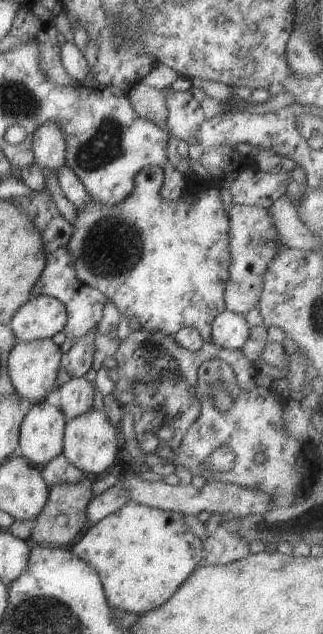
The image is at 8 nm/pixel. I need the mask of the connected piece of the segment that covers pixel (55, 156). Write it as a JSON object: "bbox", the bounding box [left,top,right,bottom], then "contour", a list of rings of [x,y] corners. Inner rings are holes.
{"bbox":[31,121,66,174],"contour":[[[45,121],[33,132],[31,139],[34,164],[38,168],[49,168],[56,174],[65,165],[66,138],[63,129],[55,121]]]}

